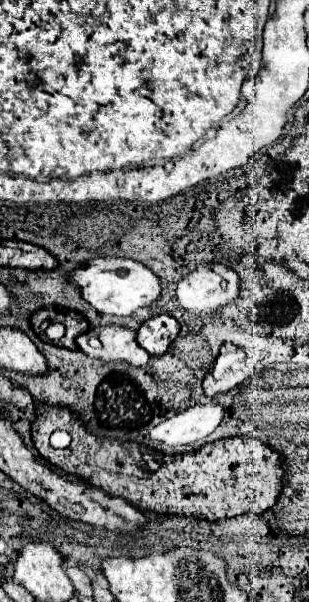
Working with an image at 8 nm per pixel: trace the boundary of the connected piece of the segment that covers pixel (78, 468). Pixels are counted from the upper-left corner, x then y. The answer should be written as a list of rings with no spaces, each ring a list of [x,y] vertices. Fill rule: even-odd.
[[[39,405],[37,421],[31,429],[39,455],[51,465],[59,467],[67,475],[77,475],[81,481],[105,491],[107,495],[129,501],[141,511],[219,521],[243,513],[263,513],[275,503],[281,491],[283,469],[279,455],[253,437],[221,439],[181,457],[155,457],[157,467],[151,469],[143,459],[141,445],[101,441],[87,433],[87,429],[81,425],[81,419],[77,419],[77,415],[65,407]],[[57,429],[63,429],[71,435],[69,447],[51,447],[49,437]]]

